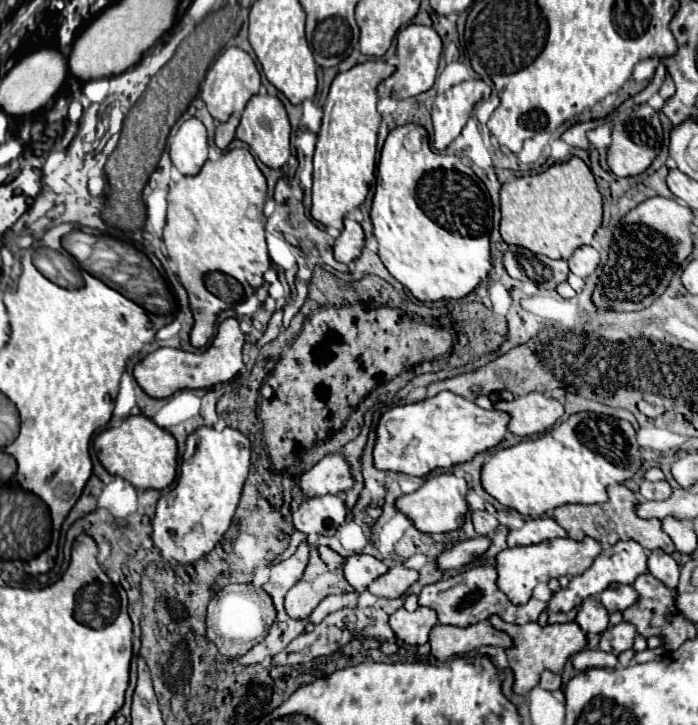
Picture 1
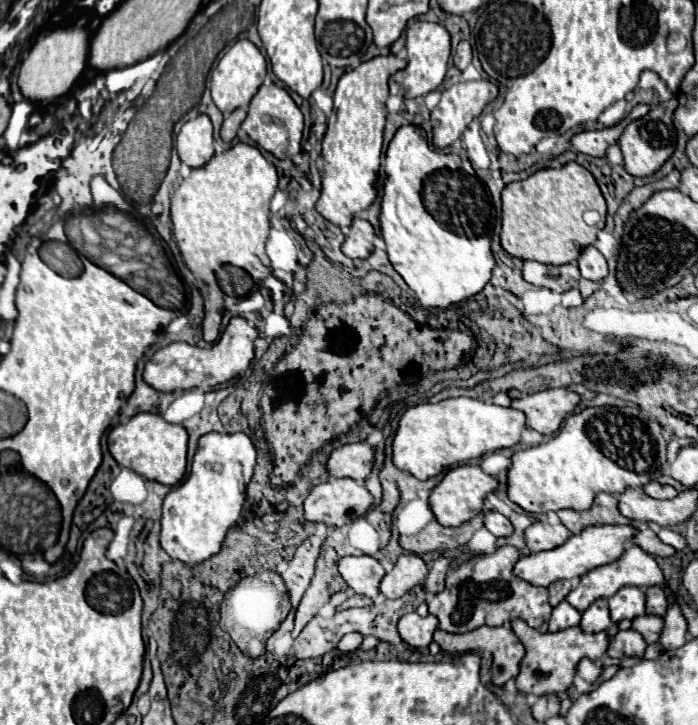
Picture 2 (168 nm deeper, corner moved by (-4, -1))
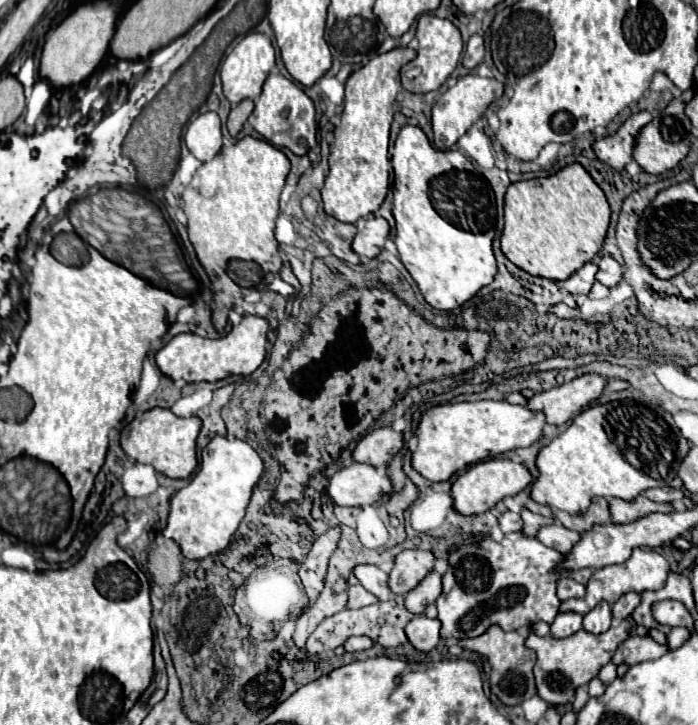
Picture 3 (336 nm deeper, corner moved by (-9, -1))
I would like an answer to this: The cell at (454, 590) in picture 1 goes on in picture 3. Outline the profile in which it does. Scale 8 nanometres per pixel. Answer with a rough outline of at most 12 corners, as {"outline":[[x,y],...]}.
{"outline":[[509,533],[451,553],[441,637],[559,613],[563,555]]}

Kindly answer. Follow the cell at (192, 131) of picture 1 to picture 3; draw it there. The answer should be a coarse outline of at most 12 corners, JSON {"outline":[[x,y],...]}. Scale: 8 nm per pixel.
{"outline":[[215,111],[199,113],[185,131],[187,149],[199,161],[221,149]]}

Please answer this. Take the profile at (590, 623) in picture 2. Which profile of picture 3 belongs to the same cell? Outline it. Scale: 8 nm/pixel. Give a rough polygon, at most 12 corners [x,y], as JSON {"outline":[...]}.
{"outline":[[601,601],[583,615],[583,629],[605,633],[611,627],[611,605]]}

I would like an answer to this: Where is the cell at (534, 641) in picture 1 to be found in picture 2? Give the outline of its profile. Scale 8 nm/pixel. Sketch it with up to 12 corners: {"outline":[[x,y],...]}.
{"outline":[[522,619],[512,629],[526,649],[516,687],[564,693],[576,665],[598,661],[608,631],[580,627],[540,633]]}

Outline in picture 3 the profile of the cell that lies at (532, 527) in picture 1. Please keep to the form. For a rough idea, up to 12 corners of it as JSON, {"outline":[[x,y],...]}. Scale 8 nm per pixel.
{"outline":[[551,523],[539,529],[537,539],[567,555],[579,533]]}

